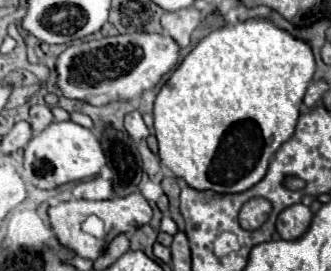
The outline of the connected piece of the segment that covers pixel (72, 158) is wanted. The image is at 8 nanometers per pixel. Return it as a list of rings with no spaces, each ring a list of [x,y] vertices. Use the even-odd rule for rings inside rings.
[[[71,120],[53,122],[41,134],[33,136],[31,142],[27,144],[25,160],[23,160],[23,168],[25,168],[23,176],[27,184],[33,184],[41,190],[51,190],[73,180],[97,176],[105,164],[107,158],[101,148],[101,142],[89,128],[83,128]]]

